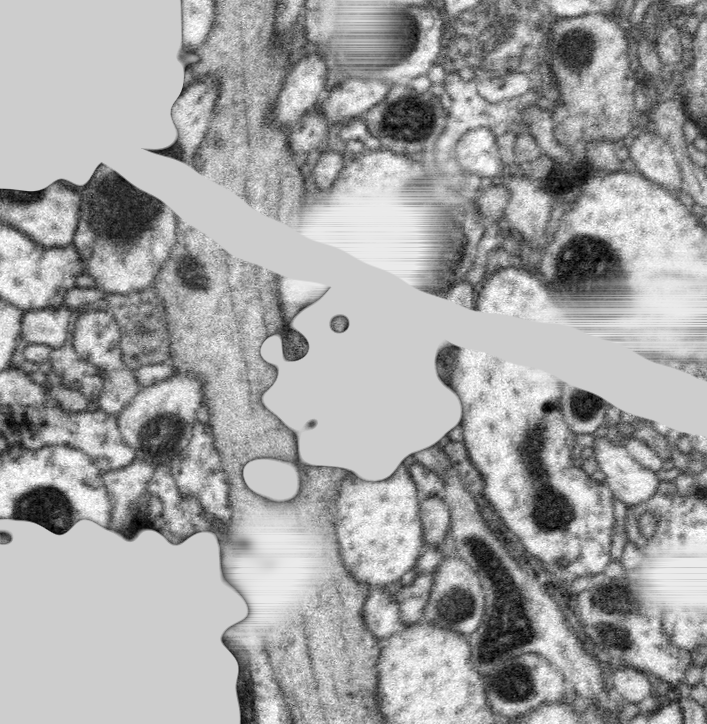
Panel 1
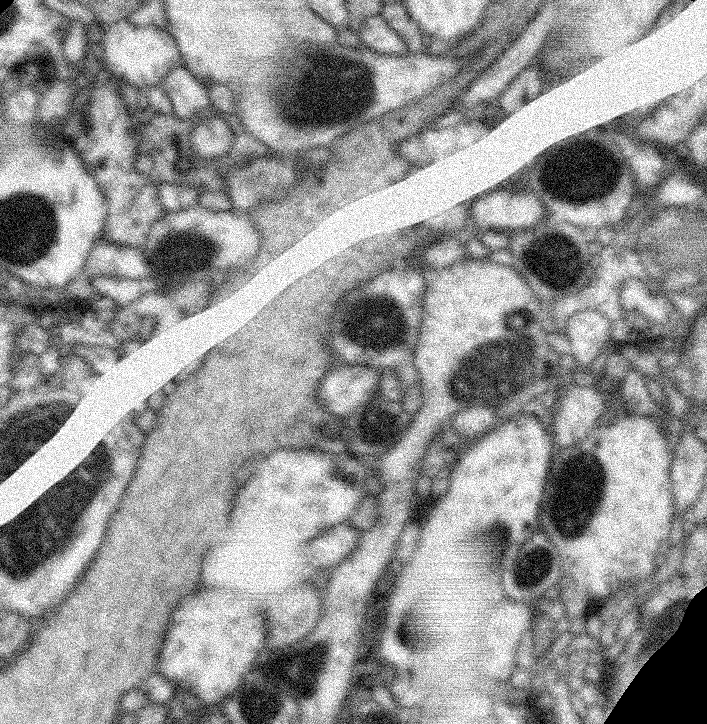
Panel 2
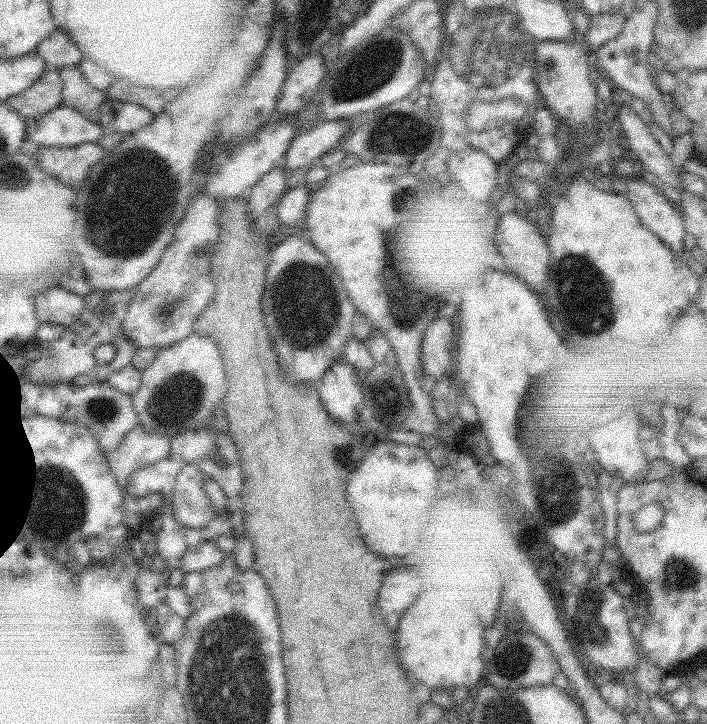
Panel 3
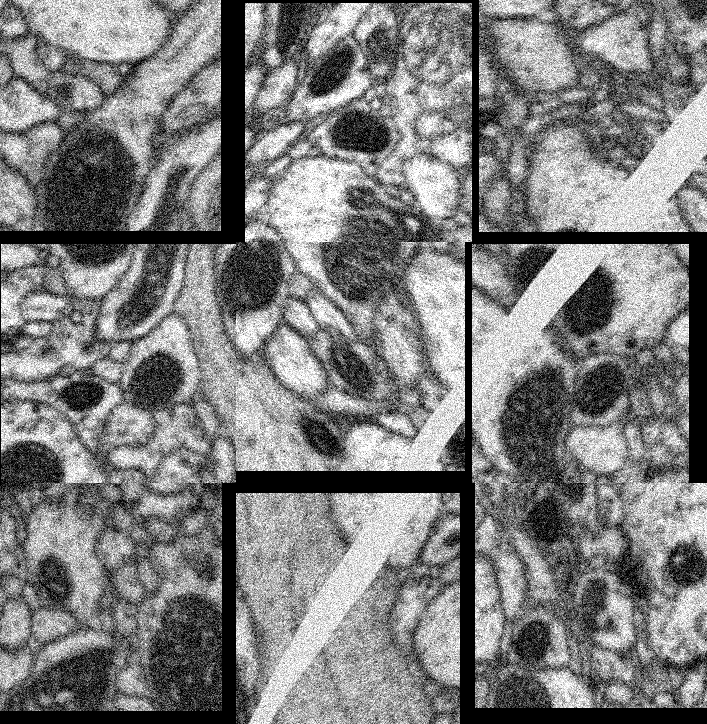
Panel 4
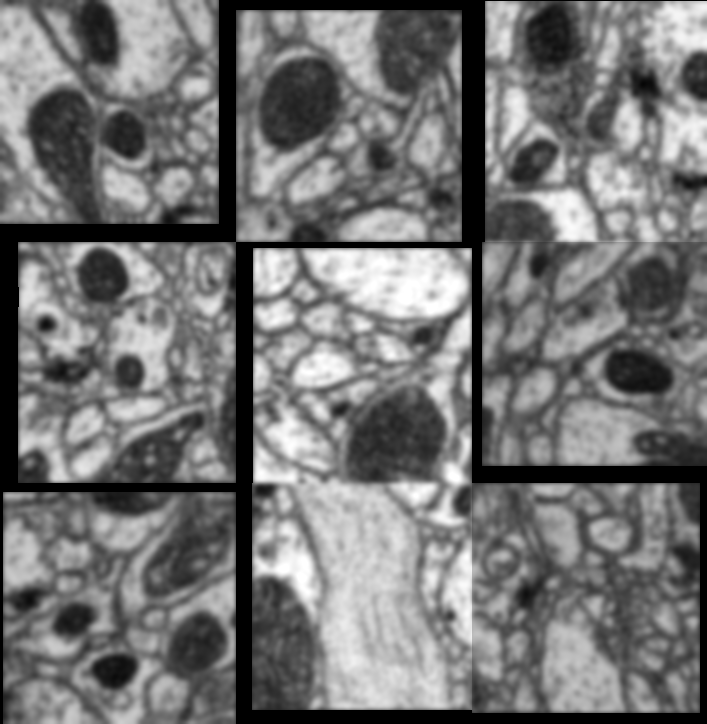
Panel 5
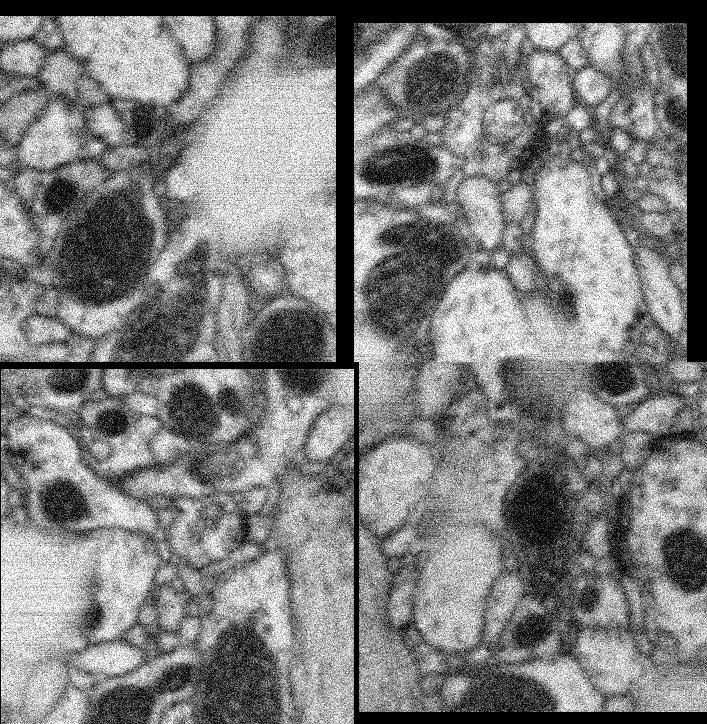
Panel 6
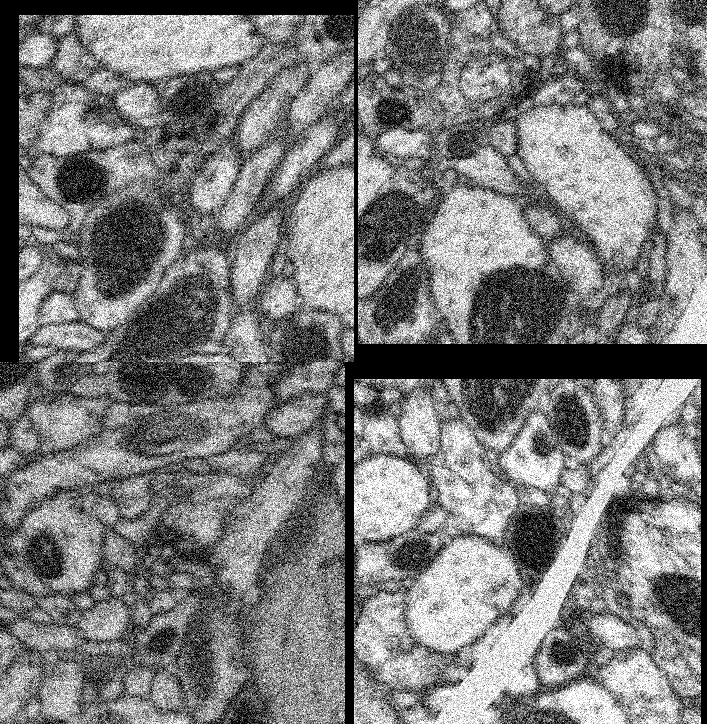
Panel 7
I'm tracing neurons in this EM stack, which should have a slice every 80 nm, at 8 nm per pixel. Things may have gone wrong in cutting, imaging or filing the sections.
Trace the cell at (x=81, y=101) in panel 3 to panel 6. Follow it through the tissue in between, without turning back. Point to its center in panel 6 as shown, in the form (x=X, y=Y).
(x=59, y=75)

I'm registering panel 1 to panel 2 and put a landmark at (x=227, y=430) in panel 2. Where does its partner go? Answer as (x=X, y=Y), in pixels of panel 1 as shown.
(x=295, y=512)

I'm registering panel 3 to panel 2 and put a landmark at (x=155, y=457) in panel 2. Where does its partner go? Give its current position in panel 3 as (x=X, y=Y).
(x=277, y=578)

